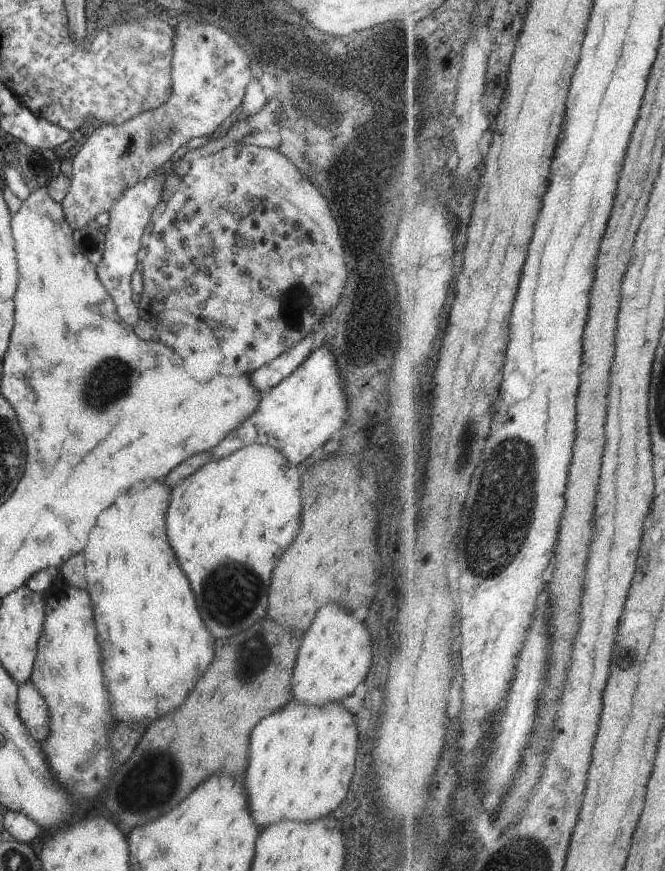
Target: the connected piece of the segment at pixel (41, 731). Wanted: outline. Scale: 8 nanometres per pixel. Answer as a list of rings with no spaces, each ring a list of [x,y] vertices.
[[[31,682],[18,684],[16,711],[33,740],[39,744],[48,733],[48,712],[44,698]]]

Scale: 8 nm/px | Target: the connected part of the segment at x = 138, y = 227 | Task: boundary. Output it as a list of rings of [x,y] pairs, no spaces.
[[[160,169],[150,172],[143,180],[126,188],[108,210],[109,221],[104,234],[104,249],[95,270],[97,278],[113,299],[119,318],[129,326],[138,319],[137,308],[131,300],[132,288],[130,285],[130,276],[137,264],[135,253],[144,244],[150,225],[149,216],[151,216],[155,204],[161,200],[162,188],[167,175],[165,171],[160,171]]]

